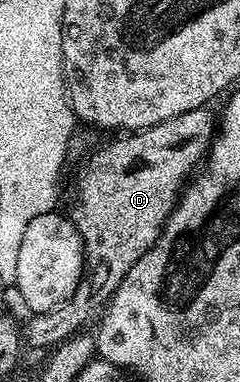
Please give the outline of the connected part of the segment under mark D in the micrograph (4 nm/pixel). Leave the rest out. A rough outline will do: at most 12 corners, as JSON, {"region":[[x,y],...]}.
{"region":[[216,112],[115,137],[75,175],[85,278],[21,334],[80,334],[157,241]]}

